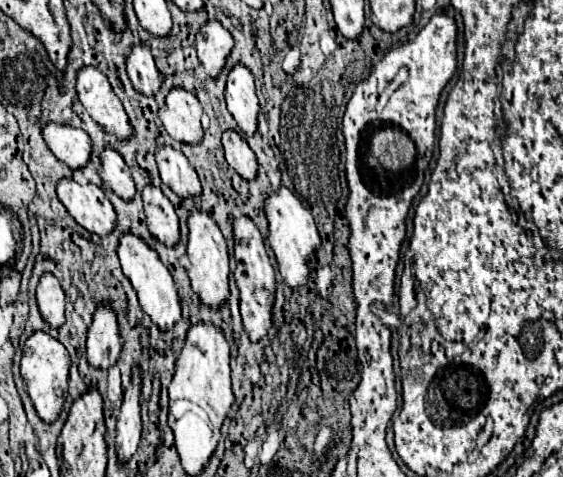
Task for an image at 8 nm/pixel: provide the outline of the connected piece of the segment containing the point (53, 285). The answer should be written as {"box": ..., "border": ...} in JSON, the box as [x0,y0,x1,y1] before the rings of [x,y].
{"box":[36,273,64,329],"border":[[[48,273],[40,279],[36,289],[36,299],[42,319],[52,329],[58,329],[64,323],[64,291],[54,275]]]}

